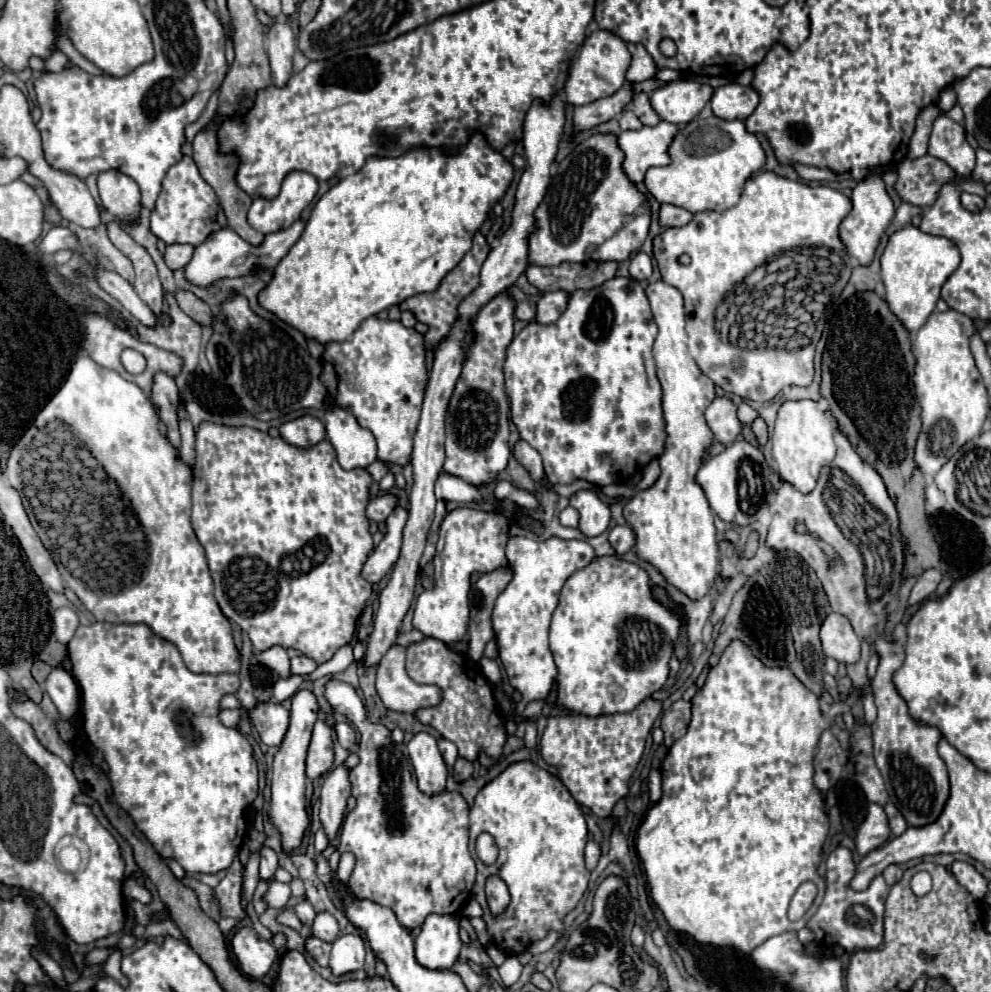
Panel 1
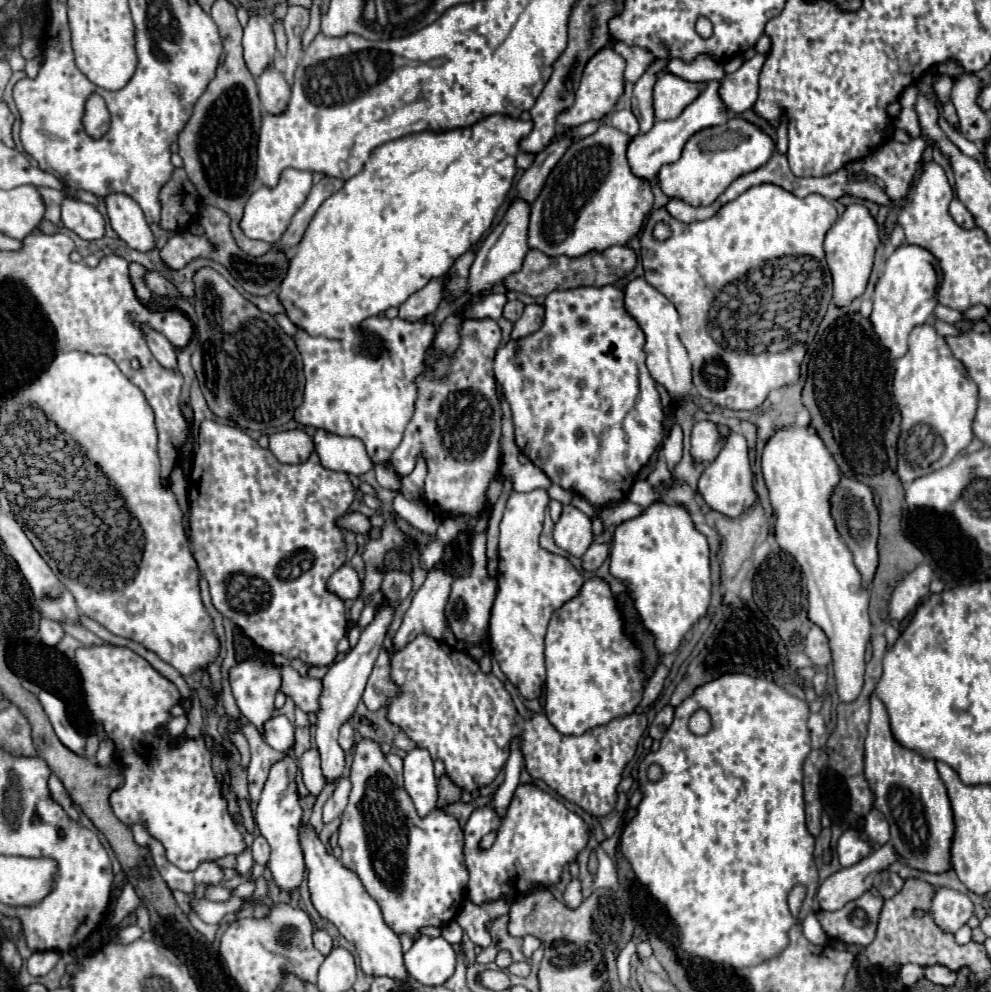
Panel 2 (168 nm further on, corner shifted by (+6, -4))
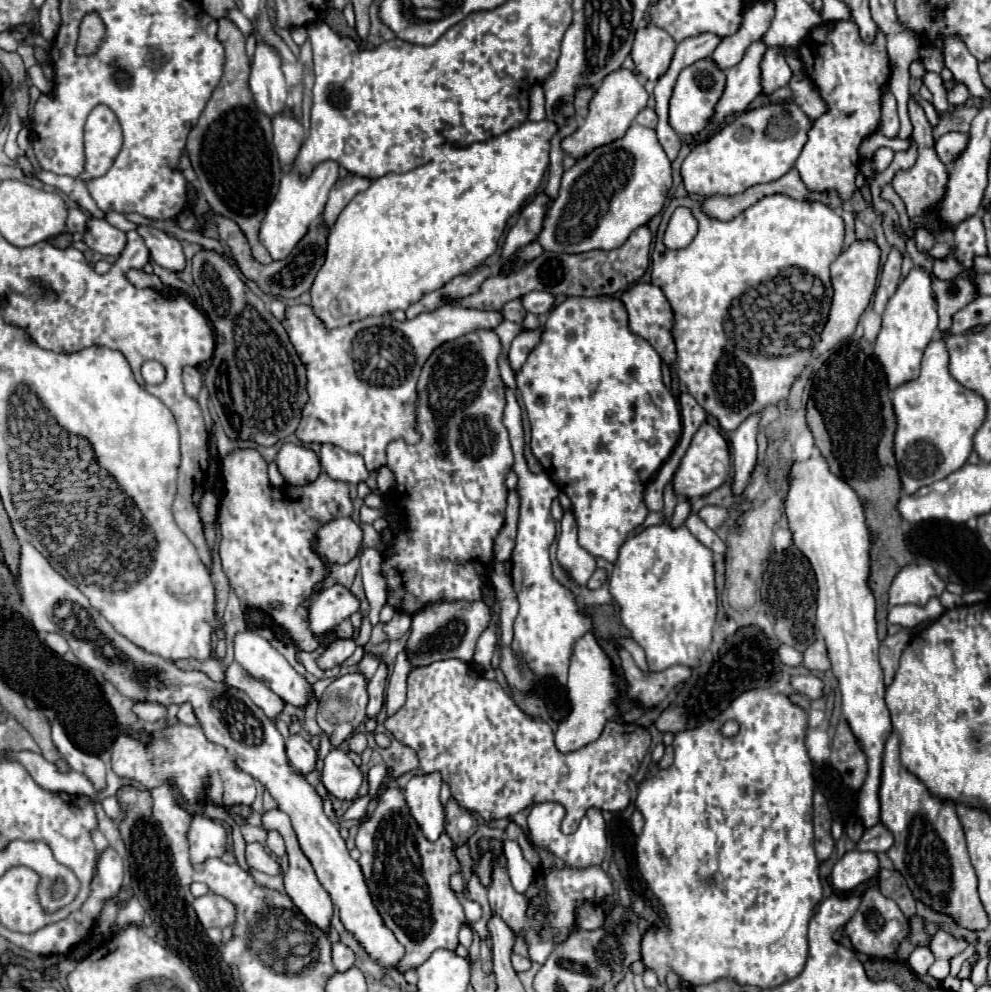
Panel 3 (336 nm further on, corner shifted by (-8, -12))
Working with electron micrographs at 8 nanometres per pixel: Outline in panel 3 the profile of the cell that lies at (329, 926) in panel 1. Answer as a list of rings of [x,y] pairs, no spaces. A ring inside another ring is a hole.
[[[334,942],[332,944],[332,962],[338,972],[346,972],[350,966],[354,966],[354,952],[346,944]]]

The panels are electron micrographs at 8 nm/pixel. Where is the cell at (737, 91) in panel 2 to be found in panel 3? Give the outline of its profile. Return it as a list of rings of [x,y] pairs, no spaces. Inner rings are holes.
[[[768,48],[762,58],[762,94],[772,94],[774,90],[786,86],[792,78],[792,70],[788,70],[786,58],[780,54],[780,48]]]

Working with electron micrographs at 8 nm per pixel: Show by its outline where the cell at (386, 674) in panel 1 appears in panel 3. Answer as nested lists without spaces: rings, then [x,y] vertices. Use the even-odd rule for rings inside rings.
[[[382,662],[376,670],[376,674],[370,678],[368,682],[368,694],[370,694],[370,702],[366,708],[366,714],[370,718],[376,718],[378,712],[384,708],[384,690],[386,690],[386,680],[388,680],[388,666]]]

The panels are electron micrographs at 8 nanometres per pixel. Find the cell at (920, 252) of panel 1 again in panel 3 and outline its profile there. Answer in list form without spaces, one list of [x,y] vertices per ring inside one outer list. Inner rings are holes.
[[[914,266],[908,272],[908,276],[900,282],[896,294],[888,300],[886,310],[882,314],[882,328],[874,344],[874,354],[884,366],[890,390],[918,376],[922,352],[934,338],[936,330],[938,330],[938,304],[932,290],[932,274],[922,266]]]

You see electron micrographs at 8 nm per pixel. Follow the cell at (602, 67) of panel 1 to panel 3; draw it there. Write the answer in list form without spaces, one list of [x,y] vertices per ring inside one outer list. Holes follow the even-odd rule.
[[[626,68],[614,70],[596,88],[596,92],[590,100],[590,108],[588,108],[588,116],[586,116],[584,124],[570,138],[562,140],[564,152],[568,152],[574,158],[582,158],[584,154],[594,150],[596,146],[610,144],[616,138],[622,138],[624,132],[630,128],[632,120],[636,118],[636,114],[646,106],[646,102],[648,102],[648,92],[644,90],[644,86],[636,78],[636,74],[632,70],[626,70]]]

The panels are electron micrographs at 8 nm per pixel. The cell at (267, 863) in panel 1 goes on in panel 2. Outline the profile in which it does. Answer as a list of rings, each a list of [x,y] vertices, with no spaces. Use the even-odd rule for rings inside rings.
[[[256,836],[254,838],[254,844],[252,844],[252,854],[254,854],[254,860],[258,864],[266,864],[268,858],[270,858],[270,846],[266,842],[264,836]]]

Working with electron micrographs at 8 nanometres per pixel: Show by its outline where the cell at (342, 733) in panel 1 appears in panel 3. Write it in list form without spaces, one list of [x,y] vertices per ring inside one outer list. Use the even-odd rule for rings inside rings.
[[[354,732],[354,734],[352,734],[352,738],[348,740],[348,746],[350,746],[350,750],[352,750],[352,752],[362,754],[362,752],[366,750],[366,736],[364,736],[364,734],[360,734],[360,732]]]

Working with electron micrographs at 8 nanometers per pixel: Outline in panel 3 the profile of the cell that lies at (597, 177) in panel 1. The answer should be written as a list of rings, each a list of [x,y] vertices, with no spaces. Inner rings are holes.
[[[632,124],[622,138],[594,148],[564,172],[560,192],[546,212],[538,242],[544,250],[560,254],[616,250],[632,230],[646,226],[662,212],[670,186],[670,160],[658,144],[656,132]]]

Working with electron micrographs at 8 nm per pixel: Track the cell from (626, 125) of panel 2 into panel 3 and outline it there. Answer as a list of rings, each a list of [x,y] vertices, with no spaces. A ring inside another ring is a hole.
[[[644,108],[638,116],[636,116],[636,122],[640,126],[646,126],[646,128],[656,128],[656,122],[658,122],[658,116],[652,108]]]

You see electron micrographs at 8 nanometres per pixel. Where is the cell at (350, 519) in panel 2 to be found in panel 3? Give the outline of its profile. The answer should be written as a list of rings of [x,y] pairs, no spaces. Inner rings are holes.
[[[338,518],[320,528],[318,552],[334,564],[346,564],[362,550],[362,528],[352,518]]]

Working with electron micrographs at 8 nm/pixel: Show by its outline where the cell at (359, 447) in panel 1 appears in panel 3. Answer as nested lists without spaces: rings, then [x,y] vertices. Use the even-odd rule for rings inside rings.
[[[322,444],[318,458],[320,458],[324,472],[334,480],[358,484],[358,482],[364,482],[370,476],[362,456],[350,454],[350,452],[342,450],[334,444]]]

